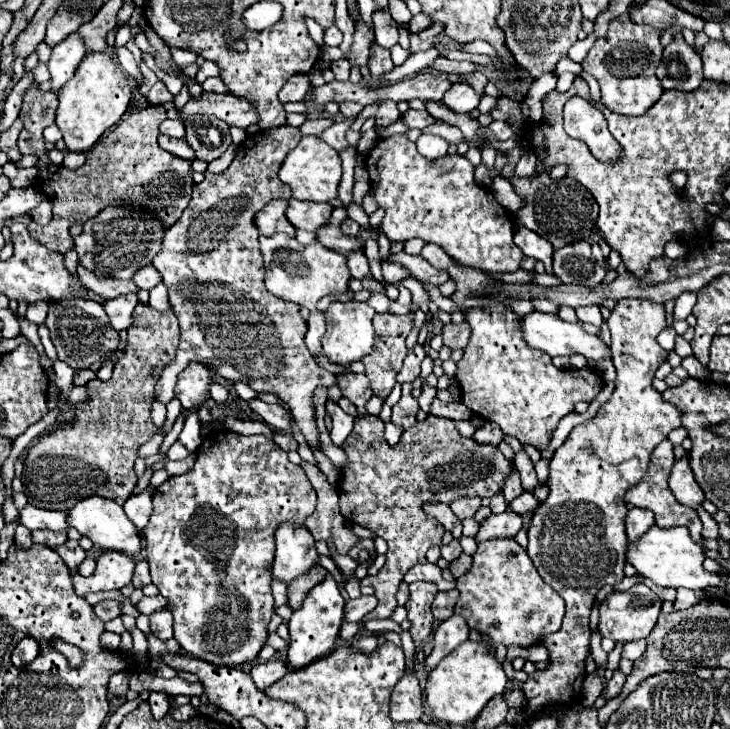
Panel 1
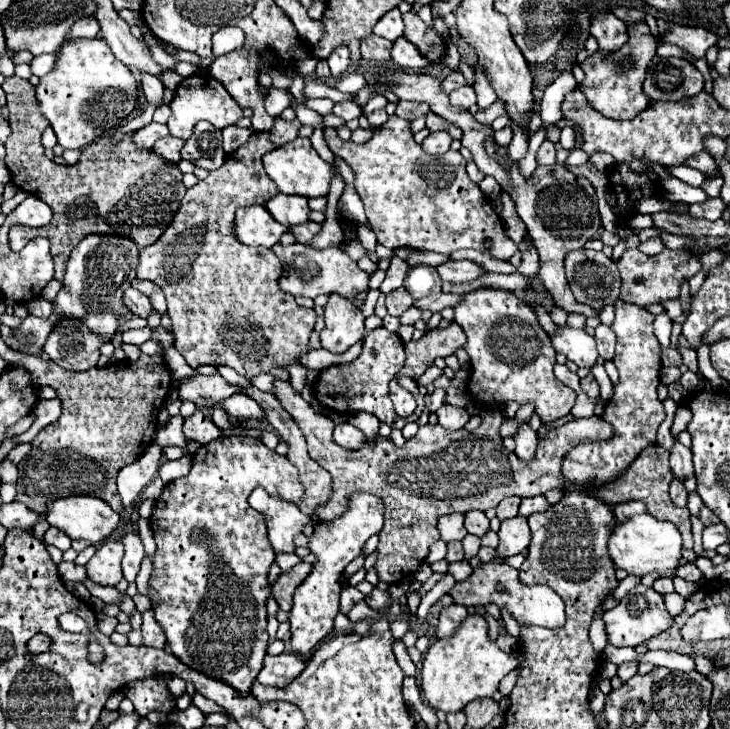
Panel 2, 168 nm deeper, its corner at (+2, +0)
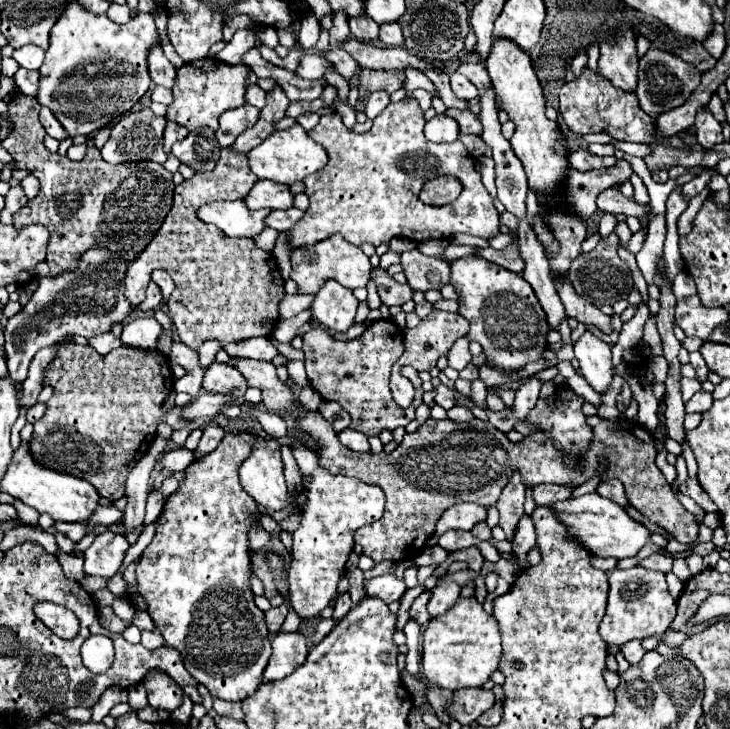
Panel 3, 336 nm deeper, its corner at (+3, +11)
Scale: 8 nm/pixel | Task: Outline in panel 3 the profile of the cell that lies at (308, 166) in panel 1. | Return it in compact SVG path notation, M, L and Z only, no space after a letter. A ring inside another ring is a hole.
M293 124L287 130L279 130L273 132L269 138L265 138L259 146L255 146L249 154L249 168L257 178L267 178L279 184L295 184L299 180L303 180L305 176L321 170L327 164L327 152L325 148L321 148L317 142L313 142L305 128L299 124Z

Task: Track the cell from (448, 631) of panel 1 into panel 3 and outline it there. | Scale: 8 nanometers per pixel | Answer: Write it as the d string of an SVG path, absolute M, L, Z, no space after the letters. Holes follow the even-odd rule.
M445 580L441 584L437 584L433 590L431 590L431 598L429 598L429 604L427 604L427 612L429 616L439 616L439 614L445 614L447 608L451 608L457 598L459 598L459 586L451 580Z

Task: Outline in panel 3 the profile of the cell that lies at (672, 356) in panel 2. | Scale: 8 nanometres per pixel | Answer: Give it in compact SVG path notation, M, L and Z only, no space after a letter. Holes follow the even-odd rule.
M651 316L645 322L643 340L647 344L651 344L653 354L663 354L663 350L661 350L661 338L659 338L659 332L657 332L657 326L655 326L655 316Z

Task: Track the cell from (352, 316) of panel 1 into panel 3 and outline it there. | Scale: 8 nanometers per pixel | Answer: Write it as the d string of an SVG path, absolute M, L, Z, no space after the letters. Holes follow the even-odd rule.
M325 280L309 310L311 318L323 322L327 328L335 332L347 332L347 328L353 324L357 306L359 302L351 290L343 288L335 280Z

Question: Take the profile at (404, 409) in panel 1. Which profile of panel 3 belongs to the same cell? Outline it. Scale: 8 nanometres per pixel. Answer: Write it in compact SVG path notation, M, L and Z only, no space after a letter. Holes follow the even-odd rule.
M391 320L373 322L359 338L349 342L337 342L327 332L315 328L303 336L305 368L309 384L321 394L323 400L339 402L351 414L351 428L365 436L379 436L383 430L393 432L397 426L407 426L415 418L415 408L421 404L421 380L417 376L413 404L401 408L389 390L391 366L403 354L403 330Z

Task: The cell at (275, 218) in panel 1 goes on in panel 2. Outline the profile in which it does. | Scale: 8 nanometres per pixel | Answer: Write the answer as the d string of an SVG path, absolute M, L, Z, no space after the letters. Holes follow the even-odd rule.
M252 205L236 211L236 235L250 247L272 247L288 231L264 205Z

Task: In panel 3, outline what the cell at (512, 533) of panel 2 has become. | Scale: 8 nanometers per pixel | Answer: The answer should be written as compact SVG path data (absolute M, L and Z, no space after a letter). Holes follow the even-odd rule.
M529 516L521 518L521 524L517 526L517 536L513 538L513 552L519 560L519 568L529 568L527 562L527 554L537 546L537 538L535 538L535 526L533 520Z

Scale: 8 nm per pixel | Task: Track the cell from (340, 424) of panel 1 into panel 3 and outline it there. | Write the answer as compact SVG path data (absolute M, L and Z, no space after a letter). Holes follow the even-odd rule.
M351 428L339 432L339 440L341 440L341 444L343 444L345 448L349 448L349 450L353 450L353 452L361 452L361 454L369 452L369 442L367 442L367 438L361 436L361 432L353 432Z

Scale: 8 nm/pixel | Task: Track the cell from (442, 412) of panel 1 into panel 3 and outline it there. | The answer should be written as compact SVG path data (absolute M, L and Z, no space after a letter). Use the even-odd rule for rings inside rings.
M455 406L447 414L449 414L449 420L453 420L453 422L471 422L475 418L473 412L465 406Z

